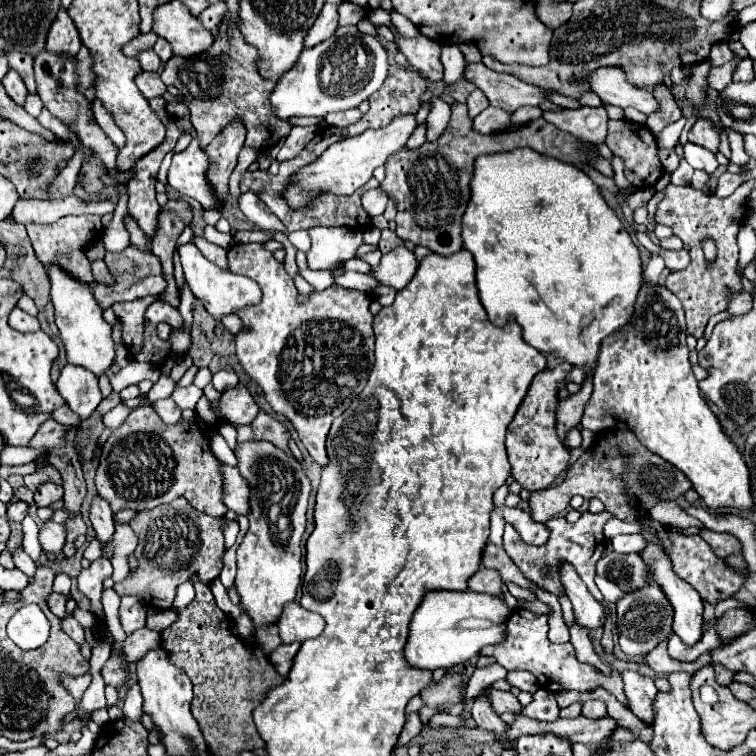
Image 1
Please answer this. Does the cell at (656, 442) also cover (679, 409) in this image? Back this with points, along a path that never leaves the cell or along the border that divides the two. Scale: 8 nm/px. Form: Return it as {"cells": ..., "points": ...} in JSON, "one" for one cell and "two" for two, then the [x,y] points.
{"cells":"one","points":[[653,436]]}

